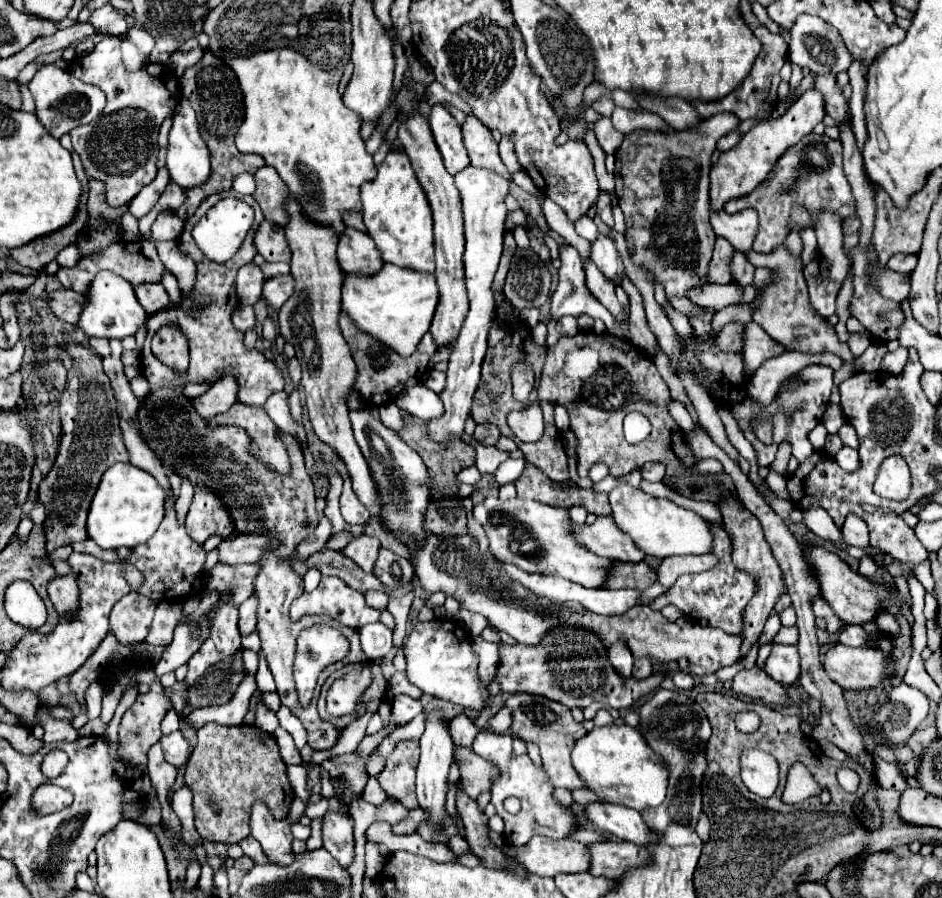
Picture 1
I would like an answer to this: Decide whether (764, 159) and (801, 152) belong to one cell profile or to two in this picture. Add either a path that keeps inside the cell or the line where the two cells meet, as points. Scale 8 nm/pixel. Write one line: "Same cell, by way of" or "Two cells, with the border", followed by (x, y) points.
Two cells, with the border (764, 179), (771, 172), (776, 161), (787, 151), (787, 148), (797, 144), (799, 140), (802, 140), (809, 134)

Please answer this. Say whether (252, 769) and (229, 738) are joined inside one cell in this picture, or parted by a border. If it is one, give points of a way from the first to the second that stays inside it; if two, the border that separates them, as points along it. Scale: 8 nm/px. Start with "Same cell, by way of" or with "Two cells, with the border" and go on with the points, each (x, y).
Same cell, by way of (253, 768)

